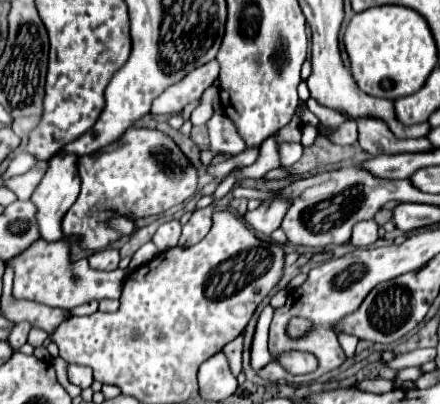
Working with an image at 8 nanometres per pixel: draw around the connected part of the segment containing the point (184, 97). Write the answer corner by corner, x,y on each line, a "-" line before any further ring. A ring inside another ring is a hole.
209,61
203,67
197,67
187,77
183,77
179,83
167,87
152,103
151,113
164,115
181,111
185,105
197,101
201,93
213,85
213,81
219,77
219,63

